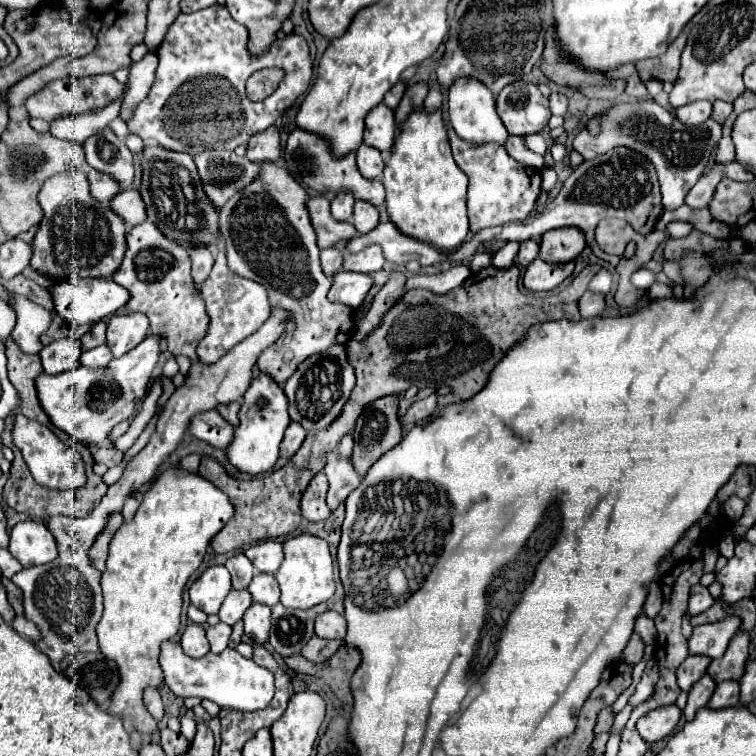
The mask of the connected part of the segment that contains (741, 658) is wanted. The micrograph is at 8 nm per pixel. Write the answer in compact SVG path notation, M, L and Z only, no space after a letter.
M736 631L736 635L730 639L730 645L726 653L720 659L714 659L708 667L708 675L720 683L728 679L740 679L744 675L744 665L748 661L748 645L750 645L750 633L748 631Z

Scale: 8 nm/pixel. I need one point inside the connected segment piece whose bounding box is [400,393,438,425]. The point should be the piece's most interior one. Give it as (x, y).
(419, 411)

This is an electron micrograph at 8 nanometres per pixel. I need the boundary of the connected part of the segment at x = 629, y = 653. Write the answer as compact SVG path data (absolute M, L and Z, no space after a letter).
M634 633L632 639L628 641L626 649L624 649L624 661L628 661L630 665L636 665L640 663L644 657L644 643L640 641L640 637Z

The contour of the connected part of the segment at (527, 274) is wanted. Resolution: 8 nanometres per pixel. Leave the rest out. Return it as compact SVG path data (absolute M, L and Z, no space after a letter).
M536 257L524 271L524 287L532 291L550 291L574 271L574 263L546 263Z

